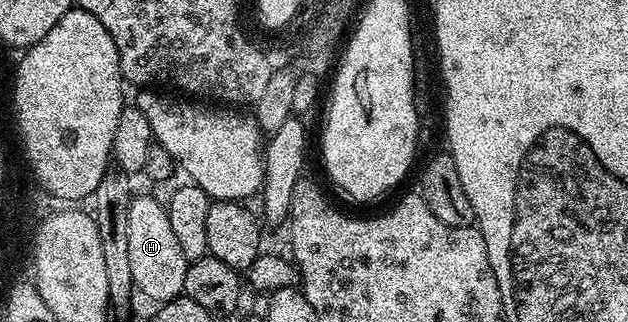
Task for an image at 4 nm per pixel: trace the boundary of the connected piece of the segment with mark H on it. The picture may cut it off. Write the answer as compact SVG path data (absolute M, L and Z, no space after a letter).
M142 194L131 197L128 208L128 260L132 264L132 280L139 295L151 298L154 304L171 302L184 288L187 261L180 244L168 224L166 207L160 201Z

